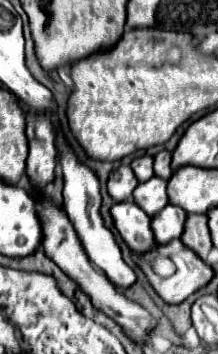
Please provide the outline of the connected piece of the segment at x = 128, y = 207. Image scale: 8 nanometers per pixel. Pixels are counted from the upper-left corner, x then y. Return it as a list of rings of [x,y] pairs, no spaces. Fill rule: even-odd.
[[[134,201],[114,203],[110,207],[110,215],[114,219],[114,227],[134,253],[144,253],[156,245],[152,239],[152,229],[148,227],[150,217],[136,207]]]

